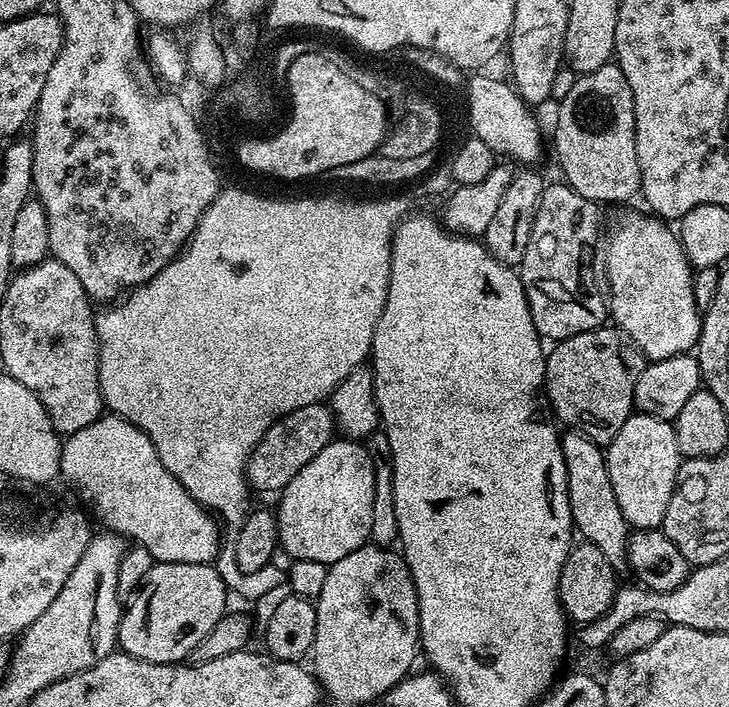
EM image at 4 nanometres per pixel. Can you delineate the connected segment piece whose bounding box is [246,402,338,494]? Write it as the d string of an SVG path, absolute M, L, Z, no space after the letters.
M327 403L311 404L302 406L290 414L286 414L254 446L254 450L248 459L246 475L249 485L260 492L273 492L279 494L284 491L285 486L306 466L306 462L311 462L317 454L328 444L332 443L337 435L336 419L332 416L331 407Z

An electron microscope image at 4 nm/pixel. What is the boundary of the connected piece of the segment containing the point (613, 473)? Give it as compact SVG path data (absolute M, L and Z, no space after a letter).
M636 412L626 418L622 430L606 445L606 455L610 486L614 486L614 498L618 498L629 529L659 529L666 518L666 506L670 506L682 463L673 421Z

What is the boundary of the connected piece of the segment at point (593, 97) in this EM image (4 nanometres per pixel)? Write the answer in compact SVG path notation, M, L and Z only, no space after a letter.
M614 62L594 70L592 73L579 75L576 82L569 88L565 94L560 109L556 112L556 160L560 163L560 168L564 171L563 179L568 187L572 188L582 198L594 200L601 206L607 204L616 204L619 200L628 200L632 195L640 192L640 167L638 166L638 150L636 149L636 115L634 114L633 91L630 90L630 84L626 81L626 76L622 74L620 66Z

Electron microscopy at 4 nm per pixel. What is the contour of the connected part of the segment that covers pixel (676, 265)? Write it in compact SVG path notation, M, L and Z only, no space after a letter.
M620 212L612 220L612 237L608 240L608 296L610 301L610 320L615 327L619 328L649 361L665 360L666 358L674 358L691 353L696 345L700 342L700 322L702 319L702 309L694 302L694 286L692 278L694 275L694 267L688 260L687 254L684 253L683 244L679 235L675 231L672 232L667 223L661 220L655 214L644 212Z

